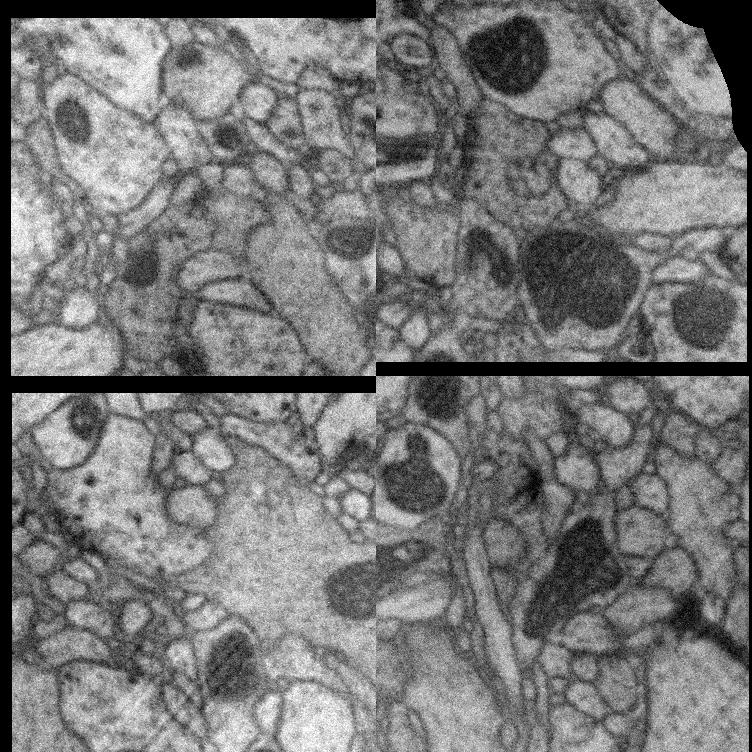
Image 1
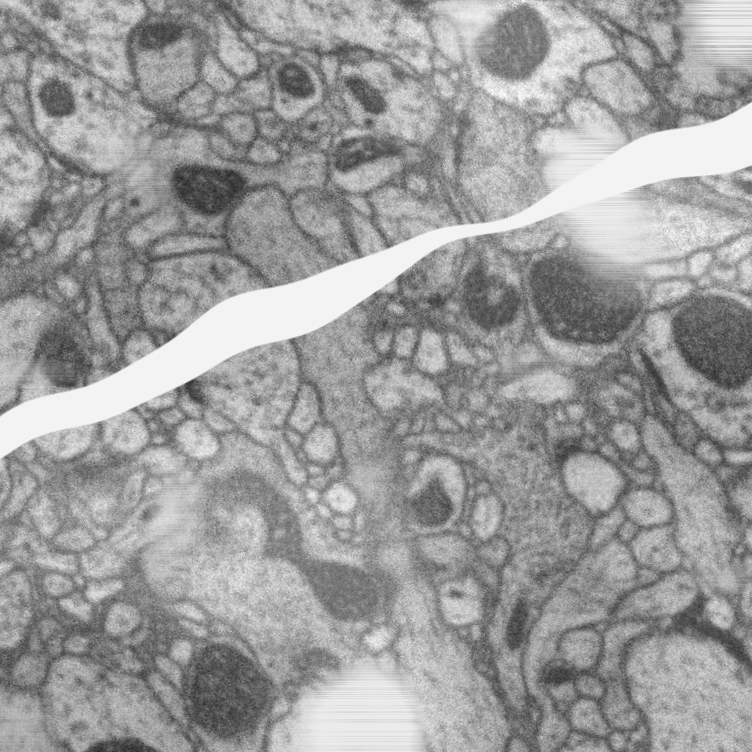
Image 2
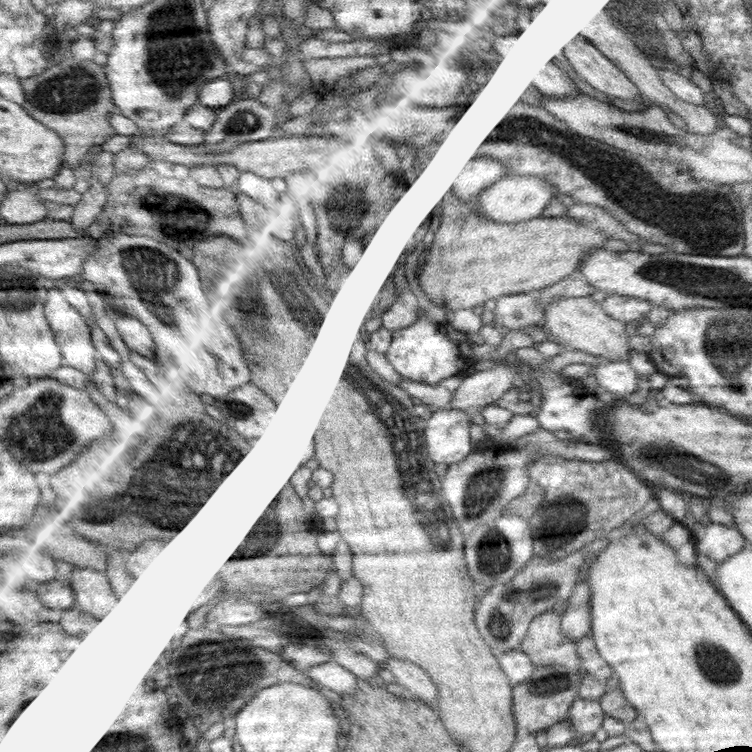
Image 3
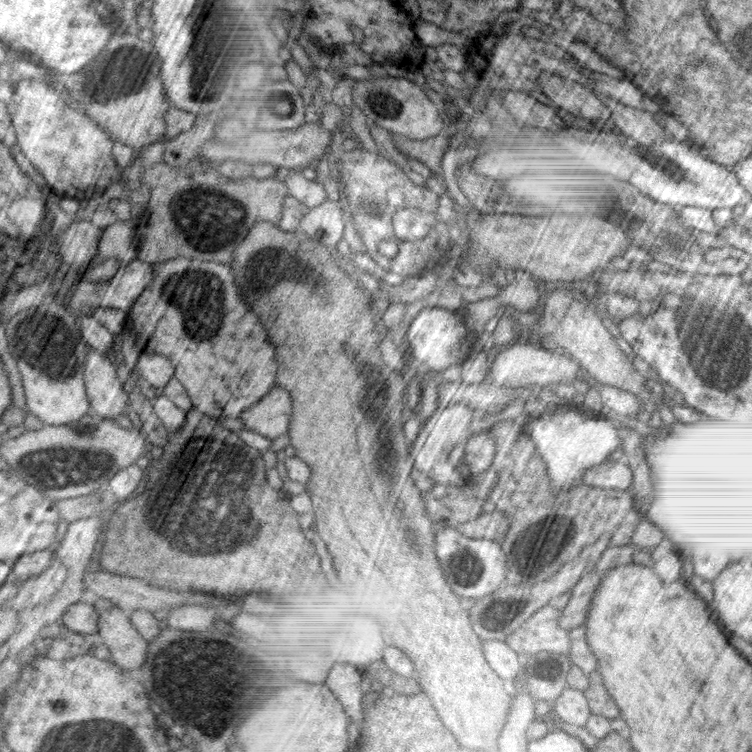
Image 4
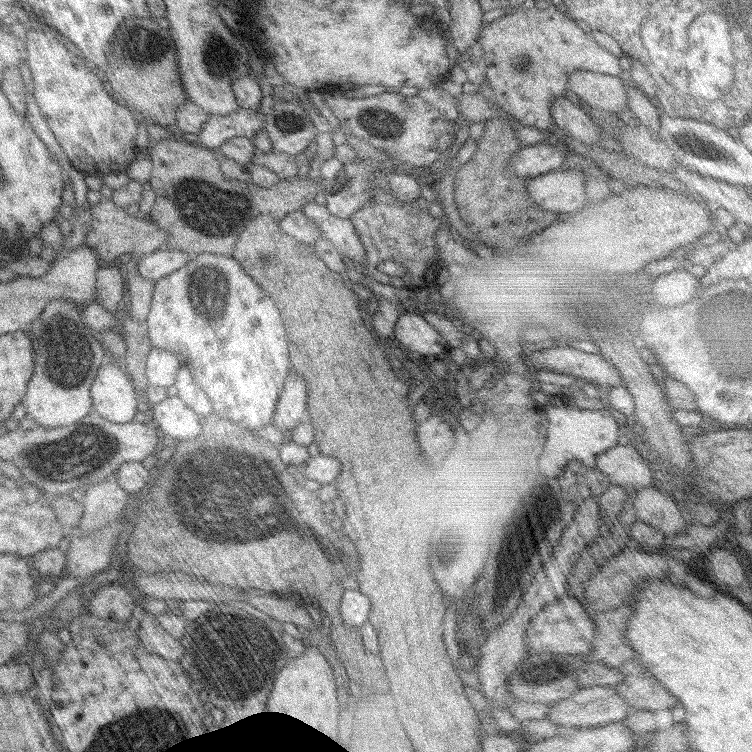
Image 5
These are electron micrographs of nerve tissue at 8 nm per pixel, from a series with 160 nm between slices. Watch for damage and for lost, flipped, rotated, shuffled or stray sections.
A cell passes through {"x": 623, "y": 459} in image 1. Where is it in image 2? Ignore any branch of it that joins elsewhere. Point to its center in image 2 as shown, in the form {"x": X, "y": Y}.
{"x": 607, "y": 526}

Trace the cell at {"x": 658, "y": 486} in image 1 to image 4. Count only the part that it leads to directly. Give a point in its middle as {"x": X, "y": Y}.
{"x": 610, "y": 474}

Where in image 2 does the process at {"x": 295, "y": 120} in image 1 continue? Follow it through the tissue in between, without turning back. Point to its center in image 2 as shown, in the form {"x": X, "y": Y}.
{"x": 255, "y": 95}

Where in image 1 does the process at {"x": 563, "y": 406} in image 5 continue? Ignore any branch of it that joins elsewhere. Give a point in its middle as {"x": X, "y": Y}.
{"x": 579, "y": 470}

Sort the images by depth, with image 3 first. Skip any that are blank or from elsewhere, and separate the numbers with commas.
3, 4, 5, 2, 1

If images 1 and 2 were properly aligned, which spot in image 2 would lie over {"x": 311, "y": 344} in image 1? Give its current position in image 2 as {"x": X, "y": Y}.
{"x": 308, "y": 347}

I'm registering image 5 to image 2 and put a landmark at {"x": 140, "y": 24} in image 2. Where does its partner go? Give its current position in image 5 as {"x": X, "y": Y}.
{"x": 145, "y": 25}

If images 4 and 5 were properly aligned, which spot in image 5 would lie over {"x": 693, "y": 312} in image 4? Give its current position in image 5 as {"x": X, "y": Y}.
{"x": 728, "y": 309}

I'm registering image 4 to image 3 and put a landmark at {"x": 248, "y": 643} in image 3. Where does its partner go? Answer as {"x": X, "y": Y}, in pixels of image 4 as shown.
{"x": 236, "y": 649}

